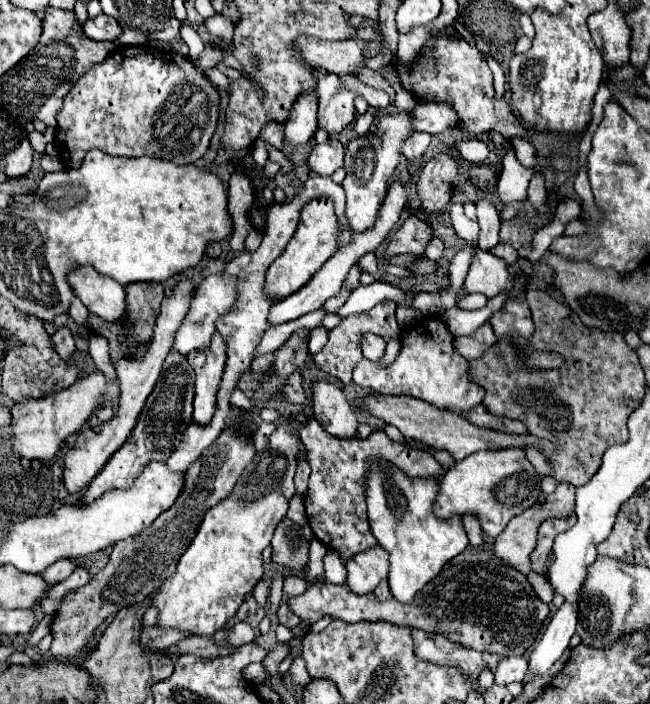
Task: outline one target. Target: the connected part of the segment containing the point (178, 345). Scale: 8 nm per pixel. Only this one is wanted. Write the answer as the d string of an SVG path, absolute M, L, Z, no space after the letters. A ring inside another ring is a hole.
M210 274L210 276L206 276L198 284L198 288L194 292L194 298L190 302L190 310L184 316L180 328L176 330L174 342L172 342L172 348L170 350L186 356L192 350L208 348L210 346L210 340L212 340L214 332L216 332L216 320L234 306L236 298L238 298L238 278L236 276L230 276L228 280L224 278L224 274Z

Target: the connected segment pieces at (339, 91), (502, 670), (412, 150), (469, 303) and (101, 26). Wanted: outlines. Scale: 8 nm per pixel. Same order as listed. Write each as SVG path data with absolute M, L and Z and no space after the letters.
M320 70L318 74L318 124L328 130L330 136L344 130L354 120L354 98L356 94L344 88L338 74Z
M510 656L502 658L494 676L496 684L510 684L510 682L522 682L526 674L526 658L524 656Z
M414 132L404 146L404 156L408 160L408 164L416 164L416 160L422 160L426 148L430 144L430 134L426 132Z
M468 294L466 298L462 298L462 300L458 300L458 308L462 308L462 310L476 310L476 308L484 307L488 302L488 298L483 294Z
M100 14L96 18L88 18L82 24L82 30L88 38L98 40L98 42L106 42L106 40L114 42L122 34L120 24L112 16L106 16L106 14Z

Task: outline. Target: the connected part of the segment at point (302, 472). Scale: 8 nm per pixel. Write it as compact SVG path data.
M301 459L298 461L298 466L296 469L296 474L294 477L294 483L296 488L296 493L304 495L307 492L308 480L311 474L311 467L309 463Z

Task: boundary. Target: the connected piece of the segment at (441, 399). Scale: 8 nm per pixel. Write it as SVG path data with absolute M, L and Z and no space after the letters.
M426 320L404 332L404 346L398 358L390 366L382 366L380 362L362 360L354 368L354 382L362 388L370 388L380 394L410 394L440 410L450 410L452 414L466 414L476 408L482 398L484 390L468 378L468 362L454 350L454 338L448 332L442 320Z

